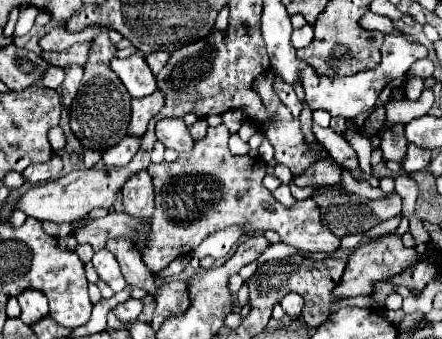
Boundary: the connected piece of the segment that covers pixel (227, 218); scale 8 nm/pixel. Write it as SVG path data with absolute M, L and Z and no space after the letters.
M225 124L209 128L207 136L195 142L195 148L191 152L179 154L175 162L149 164L147 170L155 184L155 210L149 218L149 224L143 218L112 211L105 218L91 218L87 226L75 230L73 236L77 242L87 242L97 252L105 248L107 240L125 236L137 244L139 252L143 254L143 262L151 272L165 268L177 256L193 252L193 248L197 248L205 236L233 224L243 226L247 232L275 230L281 236L283 244L291 244L309 252L333 254L339 250L341 238L337 238L321 224L315 200L307 198L291 208L279 204L273 194L261 184L265 176L265 162L251 156L231 154L227 146L229 136L231 134Z

